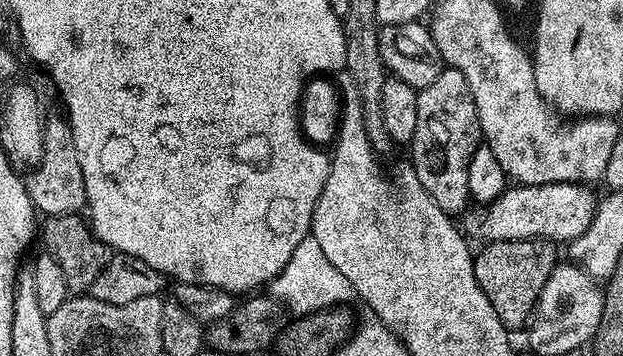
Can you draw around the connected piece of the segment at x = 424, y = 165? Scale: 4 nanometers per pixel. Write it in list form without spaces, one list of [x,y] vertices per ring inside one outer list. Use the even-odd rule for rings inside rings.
[[[445,68],[439,76],[435,76],[435,80],[431,80],[431,84],[427,84],[427,88],[418,90],[417,103],[419,104],[419,121],[415,124],[415,136],[411,143],[413,171],[419,176],[419,184],[423,184],[427,192],[431,192],[431,200],[435,200],[445,214],[457,216],[465,205],[470,205],[471,195],[467,184],[467,172],[478,146],[483,142],[471,88],[463,72]]]

